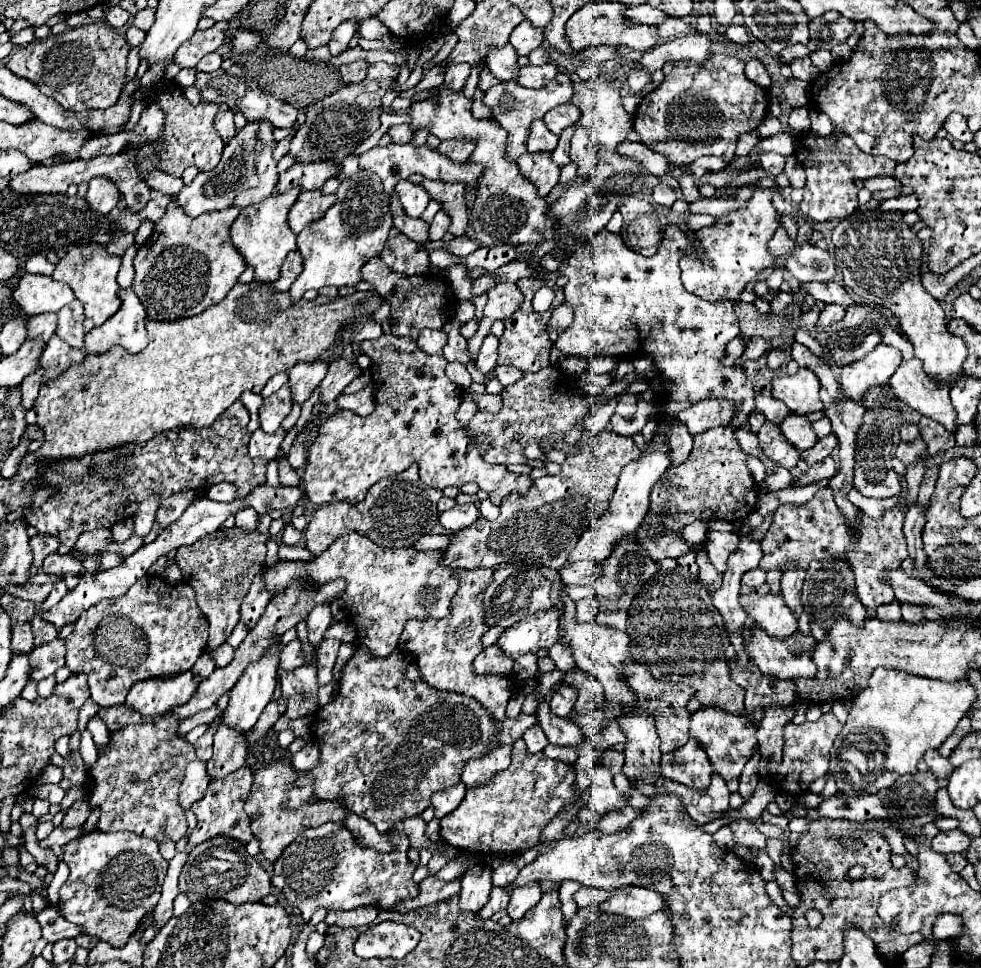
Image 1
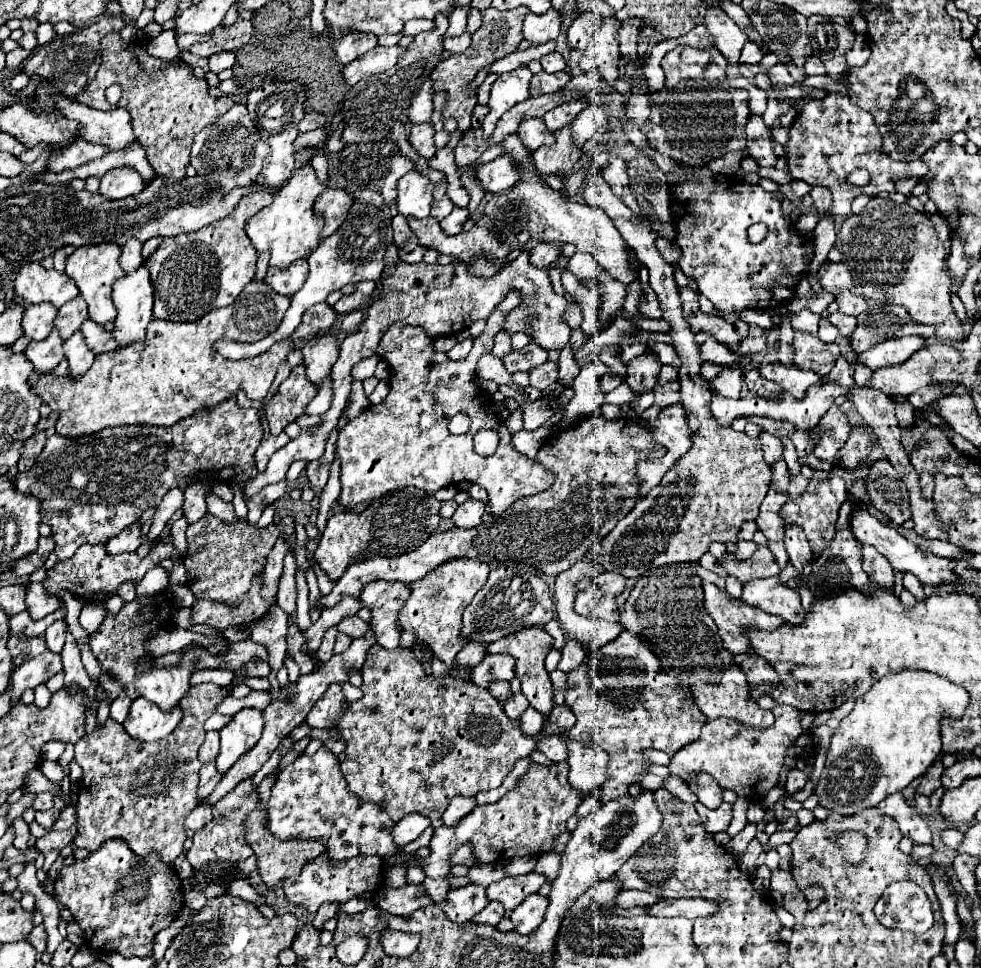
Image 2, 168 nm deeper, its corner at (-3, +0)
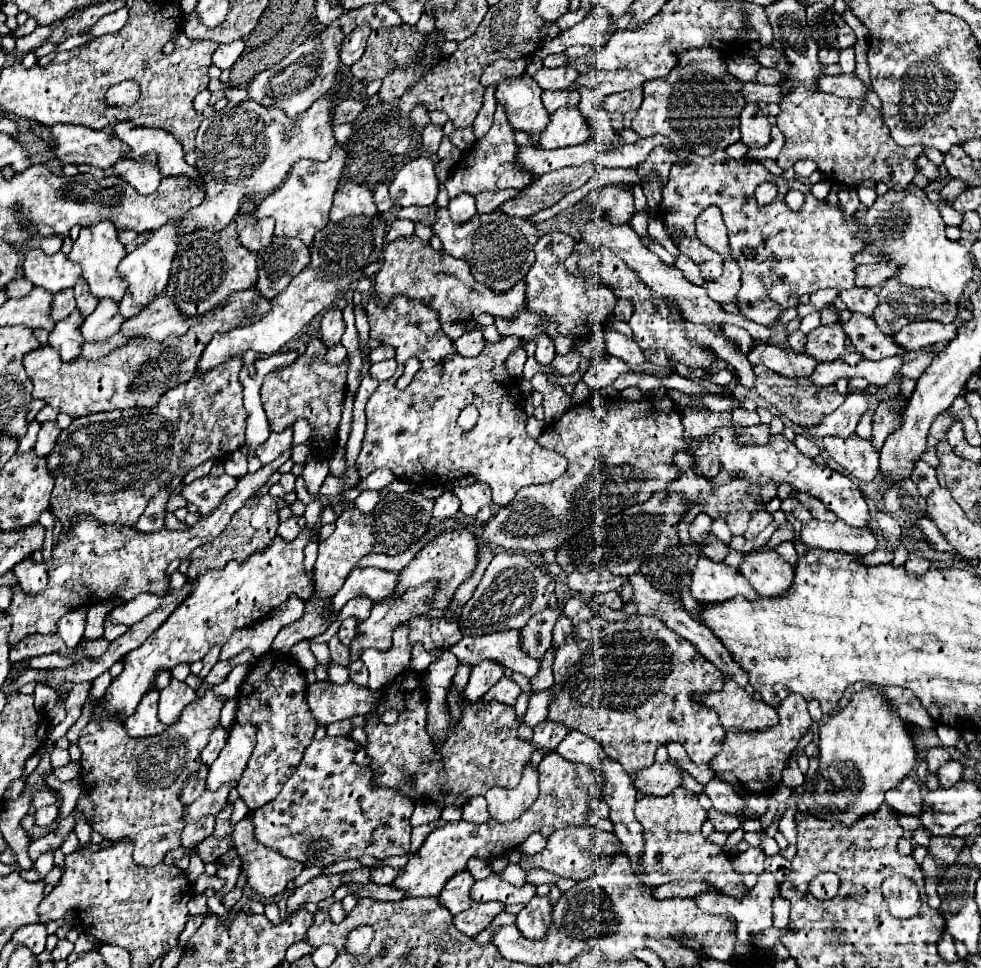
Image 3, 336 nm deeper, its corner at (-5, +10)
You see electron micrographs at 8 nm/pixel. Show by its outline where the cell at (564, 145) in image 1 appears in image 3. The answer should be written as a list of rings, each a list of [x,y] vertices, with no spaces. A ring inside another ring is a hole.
[[[630,89],[630,91],[622,91],[616,95],[608,95],[602,101],[602,107],[608,113],[628,113],[628,111],[638,111],[638,107],[642,105],[642,89]]]

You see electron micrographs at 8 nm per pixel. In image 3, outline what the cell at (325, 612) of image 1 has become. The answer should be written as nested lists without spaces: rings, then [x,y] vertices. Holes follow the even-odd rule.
[[[336,635],[328,641],[328,649],[330,649],[330,657],[332,657],[334,663],[346,665],[346,661],[348,661],[348,647],[344,647]]]

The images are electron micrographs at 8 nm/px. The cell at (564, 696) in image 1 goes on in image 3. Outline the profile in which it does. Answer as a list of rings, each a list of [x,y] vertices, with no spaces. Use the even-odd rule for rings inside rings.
[[[544,719],[542,723],[538,723],[534,727],[534,747],[536,749],[546,749],[546,751],[554,751],[558,741],[562,741],[562,737],[568,733],[568,727],[560,721],[552,721],[552,719]]]

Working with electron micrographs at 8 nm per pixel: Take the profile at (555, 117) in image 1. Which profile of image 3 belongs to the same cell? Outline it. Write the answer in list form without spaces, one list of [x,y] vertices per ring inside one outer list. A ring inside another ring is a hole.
[[[544,91],[542,101],[546,111],[552,115],[560,107],[576,107],[580,101],[580,93],[578,91]]]

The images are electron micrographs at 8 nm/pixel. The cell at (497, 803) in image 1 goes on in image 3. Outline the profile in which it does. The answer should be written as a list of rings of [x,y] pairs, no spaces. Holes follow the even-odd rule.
[[[550,751],[544,755],[544,759],[538,765],[540,773],[540,793],[538,799],[524,811],[518,819],[500,823],[494,819],[488,819],[484,823],[468,823],[468,821],[452,821],[446,823],[444,827],[434,829],[420,851],[410,857],[394,885],[406,889],[408,897],[434,897],[442,891],[446,881],[454,877],[456,873],[466,869],[466,861],[470,857],[478,859],[494,859],[502,857],[510,851],[514,851],[526,837],[532,833],[540,833],[548,837],[556,829],[564,825],[584,825],[584,819],[590,815],[588,801],[602,797],[602,777],[600,781],[596,779],[594,769],[590,765],[582,765],[576,761],[566,761],[562,755]]]

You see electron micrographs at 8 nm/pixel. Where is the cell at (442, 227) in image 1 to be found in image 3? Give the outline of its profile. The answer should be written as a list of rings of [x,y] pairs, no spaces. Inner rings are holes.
[[[462,193],[454,199],[450,199],[450,205],[448,205],[448,211],[450,211],[450,217],[454,223],[466,223],[470,221],[478,211],[476,211],[476,199],[474,195],[468,195],[468,193]]]

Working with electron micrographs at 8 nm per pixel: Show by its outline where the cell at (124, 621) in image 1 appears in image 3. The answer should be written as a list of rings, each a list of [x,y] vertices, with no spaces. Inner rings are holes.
[[[172,679],[168,683],[168,687],[164,687],[160,691],[160,701],[158,701],[158,717],[166,723],[172,725],[180,711],[196,699],[196,691],[192,691],[184,681],[176,681]]]

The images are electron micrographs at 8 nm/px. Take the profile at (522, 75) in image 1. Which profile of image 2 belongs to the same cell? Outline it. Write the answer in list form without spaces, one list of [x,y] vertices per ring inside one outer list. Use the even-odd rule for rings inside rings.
[[[540,71],[530,81],[530,95],[538,97],[544,93],[556,93],[568,83],[568,79],[570,79],[570,75],[566,71],[558,71],[558,73]]]

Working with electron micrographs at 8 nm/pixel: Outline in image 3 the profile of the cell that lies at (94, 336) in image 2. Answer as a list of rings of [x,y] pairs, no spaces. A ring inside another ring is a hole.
[[[158,297],[150,309],[146,307],[138,315],[126,319],[120,327],[120,333],[126,337],[146,337],[150,341],[162,343],[170,335],[184,335],[188,331],[186,317],[178,313],[178,307],[170,297]]]

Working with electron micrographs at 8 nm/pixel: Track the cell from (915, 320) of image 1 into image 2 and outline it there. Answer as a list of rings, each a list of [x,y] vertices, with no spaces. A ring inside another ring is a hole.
[[[920,227],[920,231],[916,231],[916,239],[912,239],[912,255],[908,255],[908,267],[904,267],[900,283],[888,283],[888,287],[884,287],[884,295],[888,295],[888,299],[892,299],[894,305],[904,305],[914,321],[934,325],[938,329],[936,335],[942,341],[952,343],[964,339],[964,329],[960,327],[962,323],[950,305],[954,279],[948,273],[946,257],[948,253],[940,243],[936,231]]]

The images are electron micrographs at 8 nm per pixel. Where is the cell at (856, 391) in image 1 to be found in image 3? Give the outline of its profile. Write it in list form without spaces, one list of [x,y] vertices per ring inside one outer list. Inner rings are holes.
[[[914,321],[902,327],[898,333],[894,333],[892,339],[904,351],[918,351],[918,349],[928,349],[940,341],[950,341],[954,333],[956,327],[952,323],[944,325],[938,321]]]

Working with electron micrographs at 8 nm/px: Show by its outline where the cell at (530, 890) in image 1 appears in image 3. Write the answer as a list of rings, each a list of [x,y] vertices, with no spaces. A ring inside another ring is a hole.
[[[534,895],[524,909],[516,917],[516,927],[526,939],[538,939],[542,933],[546,933],[546,925],[550,923],[550,901],[548,897]]]

